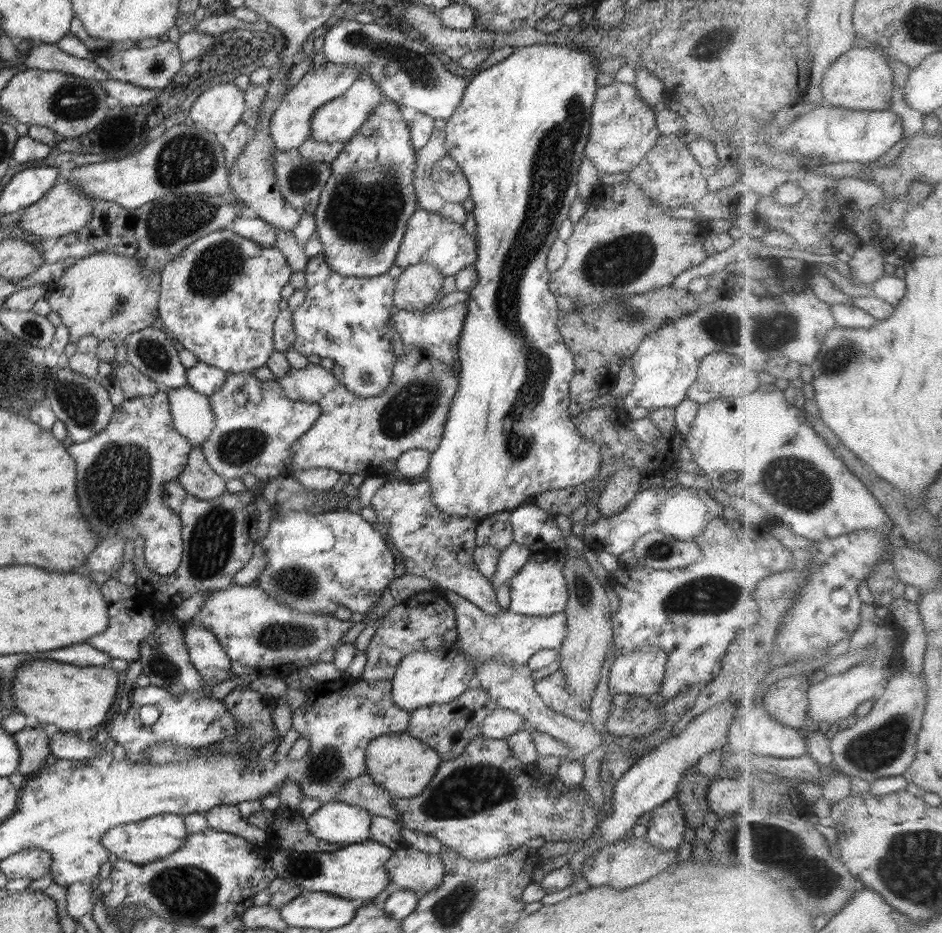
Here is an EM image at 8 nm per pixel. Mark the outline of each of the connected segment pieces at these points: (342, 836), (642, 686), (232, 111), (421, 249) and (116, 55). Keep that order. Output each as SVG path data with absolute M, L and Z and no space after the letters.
M328 801L305 817L305 821L310 834L316 838L345 847L368 840L372 816L358 806L342 801Z
M641 647L618 655L612 665L611 692L657 698L667 665L666 652L659 647Z
M232 81L202 92L190 110L190 118L210 133L230 133L240 123L245 110L244 92Z
M417 208L408 219L395 264L405 269L413 264L428 263L451 281L457 272L475 263L476 248L476 234L468 234L463 225L450 222L432 211Z
M161 39L161 42L150 48L138 46L108 54L108 49L100 50L91 56L100 65L110 79L123 80L142 88L164 88L179 74L183 65L177 43Z

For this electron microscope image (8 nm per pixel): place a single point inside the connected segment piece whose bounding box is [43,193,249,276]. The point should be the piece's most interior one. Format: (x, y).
(155, 234)

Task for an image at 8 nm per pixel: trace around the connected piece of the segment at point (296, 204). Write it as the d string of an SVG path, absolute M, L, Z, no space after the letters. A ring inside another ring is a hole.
M297 148L272 156L277 187L284 200L299 212L314 217L321 190L332 174L330 165L302 159Z

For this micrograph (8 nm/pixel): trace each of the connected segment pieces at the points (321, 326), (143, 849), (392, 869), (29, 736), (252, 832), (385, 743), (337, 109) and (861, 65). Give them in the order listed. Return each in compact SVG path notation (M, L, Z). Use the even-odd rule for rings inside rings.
M322 253L309 257L303 272L306 296L293 311L292 322L297 336L293 349L311 359L326 357L334 360L333 375L350 392L362 398L380 396L392 381L397 361L387 327L390 309L395 305L396 281L387 274L342 276L326 262Z
M159 814L146 820L130 824L121 824L102 835L101 843L106 851L117 859L129 860L134 864L150 864L178 852L188 838L183 816L177 814Z
M415 848L393 851L385 865L390 880L402 890L423 894L442 882L445 866L439 854L427 854Z
M32 725L13 734L15 743L20 751L19 771L26 778L36 773L48 755L51 754L49 736L40 726Z
M218 805L205 812L210 829L218 832L234 833L241 836L252 844L258 846L269 845L271 842L270 834L267 829L252 826L241 815L236 805Z
M407 732L379 736L366 747L367 774L378 786L398 798L412 798L422 792L442 761L436 750Z
M362 74L352 83L346 94L342 94L338 99L328 102L320 106L312 116L312 139L322 143L348 143L351 138L358 134L358 130L362 128L362 124L366 123L368 116L374 112L374 108L378 104L382 104L382 100L386 97L380 91L380 87L374 84L369 74Z
M856 46L841 56L827 71L822 91L825 103L850 110L884 111L892 109L895 74L886 54L870 46Z

